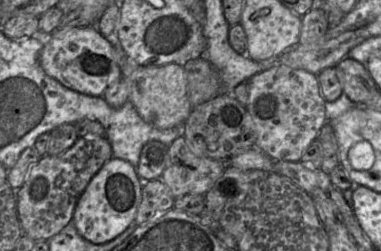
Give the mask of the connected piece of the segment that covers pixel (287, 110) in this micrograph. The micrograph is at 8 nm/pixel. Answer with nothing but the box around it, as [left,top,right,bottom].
[245,64,328,162]

